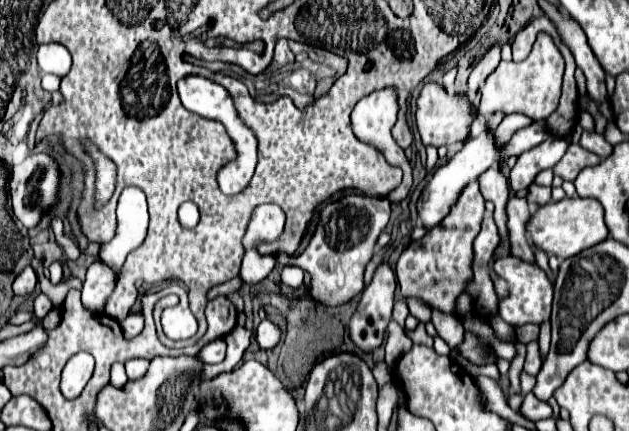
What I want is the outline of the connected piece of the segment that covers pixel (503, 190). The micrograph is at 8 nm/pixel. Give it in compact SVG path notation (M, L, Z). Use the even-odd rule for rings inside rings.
M491 167L487 173L483 173L479 177L479 185L481 185L481 193L487 201L495 203L495 223L499 227L499 235L501 235L501 247L497 249L497 255L493 255L493 261L497 257L505 257L509 251L509 231L507 231L507 201L509 201L509 179L505 173L501 173L499 169Z

